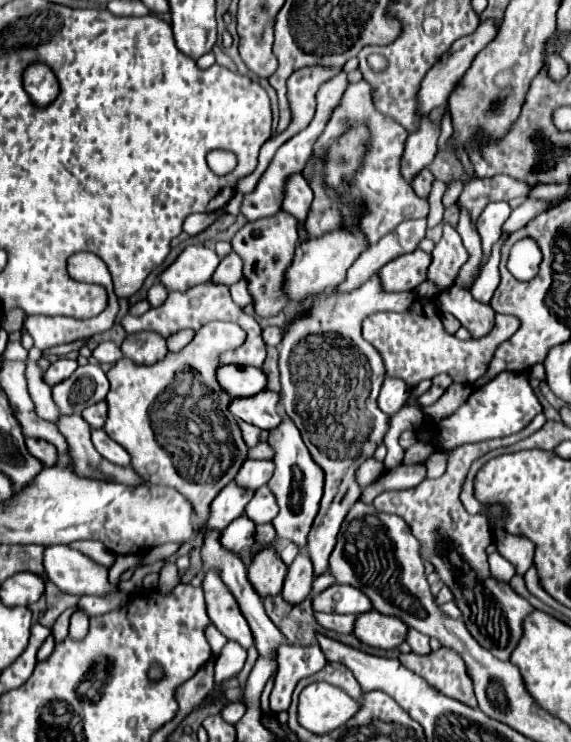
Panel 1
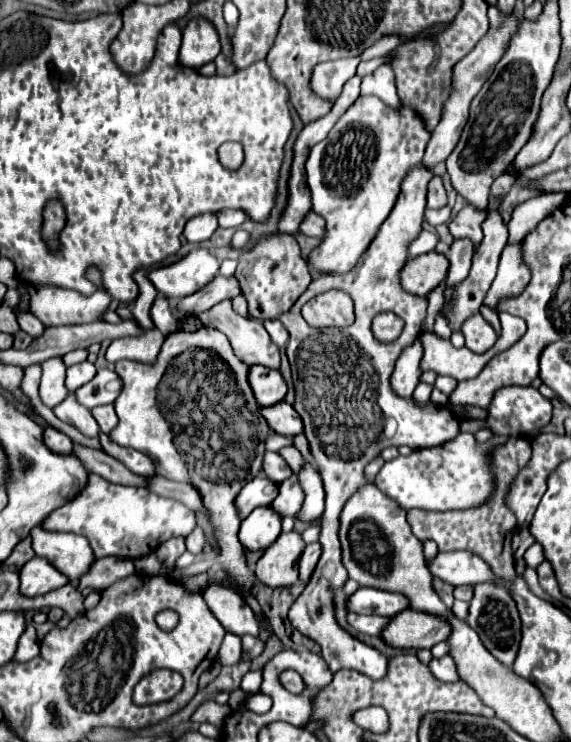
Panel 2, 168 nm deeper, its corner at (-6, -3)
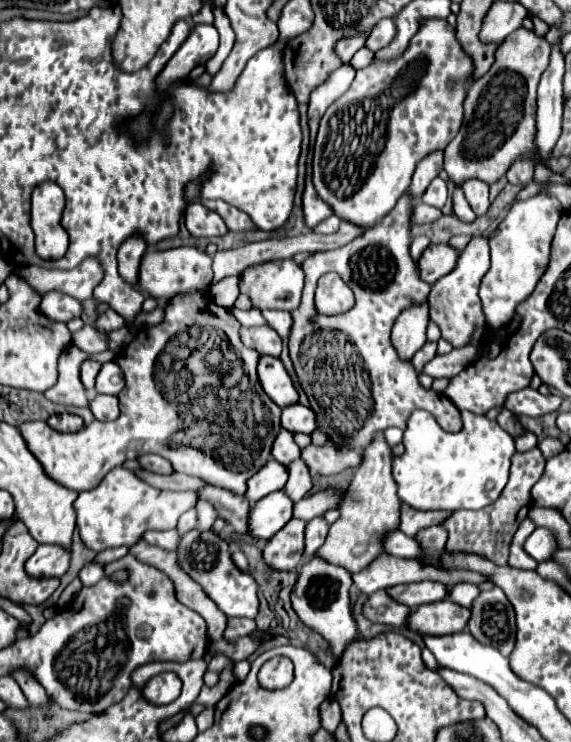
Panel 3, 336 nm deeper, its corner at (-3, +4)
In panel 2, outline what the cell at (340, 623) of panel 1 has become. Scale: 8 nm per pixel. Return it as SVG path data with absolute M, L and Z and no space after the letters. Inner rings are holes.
M348 613L348 623L368 635L380 635L384 627L390 623L390 617L380 617L380 615L358 615L358 613Z

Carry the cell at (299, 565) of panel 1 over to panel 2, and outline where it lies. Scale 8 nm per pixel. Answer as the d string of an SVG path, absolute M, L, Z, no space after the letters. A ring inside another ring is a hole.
M318 541L306 545L306 549L304 549L302 557L300 557L300 563L298 563L298 565L300 565L300 581L308 583L308 579L310 579L310 575L312 575L314 567L316 567L316 563L318 563L318 559L320 559L320 553L322 553L322 547L320 547Z

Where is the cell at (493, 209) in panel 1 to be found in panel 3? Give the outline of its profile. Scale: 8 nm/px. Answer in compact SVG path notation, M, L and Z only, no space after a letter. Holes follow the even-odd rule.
M473 236L467 248L459 254L457 266L443 278L439 278L431 286L429 294L429 318L437 322L441 328L441 336L449 340L455 348L469 344L469 338L477 326L485 324L485 316L481 312L481 300L477 296L477 288L481 284L481 276L489 270L489 238Z

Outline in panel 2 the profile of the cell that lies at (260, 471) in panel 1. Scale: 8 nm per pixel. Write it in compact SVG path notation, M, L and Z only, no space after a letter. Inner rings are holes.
M266 453L264 455L264 469L262 473L272 479L274 483L282 483L284 479L288 479L288 475L292 475L292 469L290 465L278 455L278 453Z

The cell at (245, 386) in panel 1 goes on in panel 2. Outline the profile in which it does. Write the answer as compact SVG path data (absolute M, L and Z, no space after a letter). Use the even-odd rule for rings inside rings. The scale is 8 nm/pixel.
M250 367L250 375L248 375L256 401L260 403L260 407L272 407L280 401L284 401L288 387L284 377L280 375L278 369L268 369L268 367Z

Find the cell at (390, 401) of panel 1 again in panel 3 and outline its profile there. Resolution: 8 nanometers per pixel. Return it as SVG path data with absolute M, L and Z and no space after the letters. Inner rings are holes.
M421 304L415 308L407 308L401 312L397 318L393 332L391 332L391 342L397 348L397 354L401 360L409 362L413 354L425 344L425 330L429 322L429 306Z

